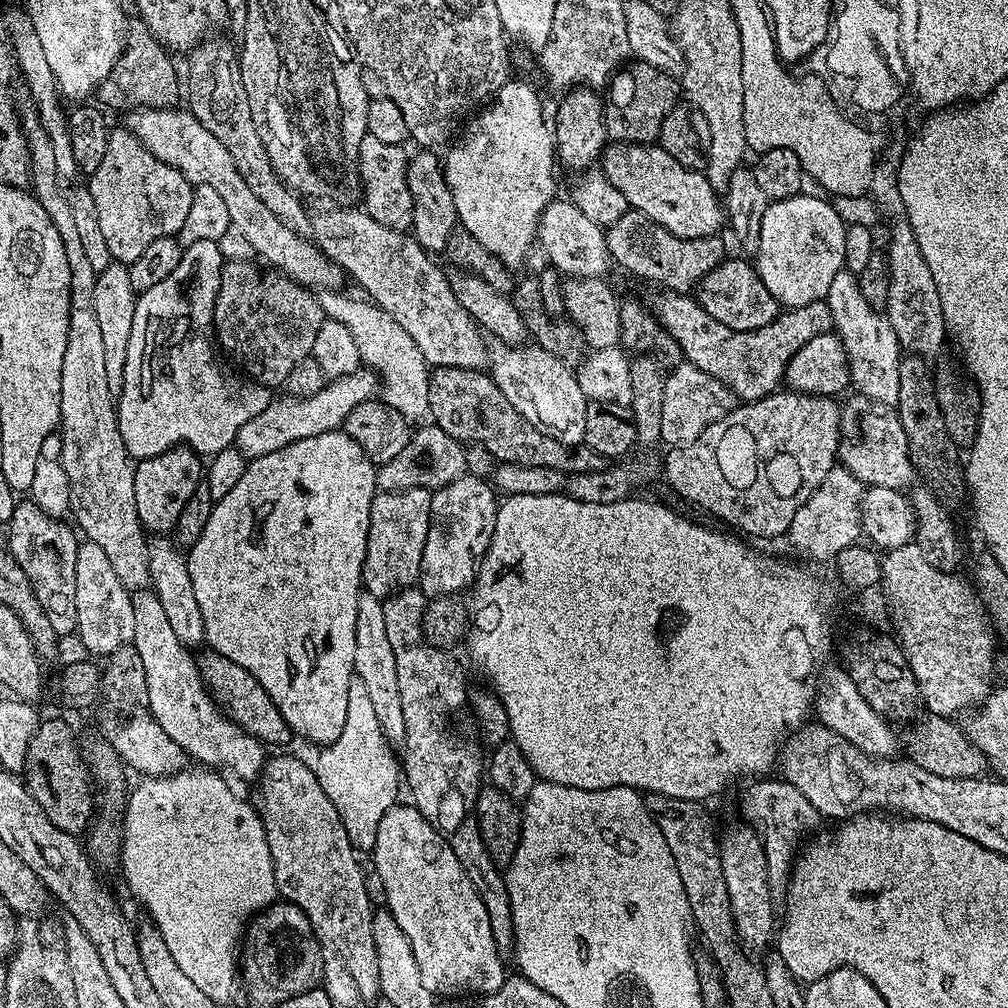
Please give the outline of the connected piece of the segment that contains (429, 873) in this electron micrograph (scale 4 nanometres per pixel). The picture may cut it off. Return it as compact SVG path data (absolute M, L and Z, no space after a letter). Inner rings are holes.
M398 802L382 816L372 858L378 878L384 886L384 896L388 899L387 911L392 913L402 933L409 939L410 949L418 962L419 973L427 990L436 998L460 998L465 994L481 997L489 996L504 985L506 971L500 961L503 960L502 953L496 949L494 930L490 930L490 914L486 914L486 906L482 906L482 898L453 848L415 805Z

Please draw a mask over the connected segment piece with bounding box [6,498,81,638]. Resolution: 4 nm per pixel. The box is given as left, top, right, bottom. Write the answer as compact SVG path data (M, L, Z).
M31 498L24 499L17 503L6 525L7 551L16 559L16 564L22 566L26 578L30 578L30 586L42 610L46 610L46 618L50 618L50 626L54 626L57 637L71 637L76 631L78 618L78 610L74 606L74 578L81 541L71 523L63 524L63 519L48 515Z

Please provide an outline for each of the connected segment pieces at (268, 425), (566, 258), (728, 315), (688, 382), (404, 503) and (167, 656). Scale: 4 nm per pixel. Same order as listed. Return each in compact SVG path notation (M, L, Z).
M361 366L355 372L345 376L335 377L331 382L325 383L318 394L309 396L281 395L282 398L273 399L271 404L262 410L238 430L236 435L235 451L245 456L245 461L251 462L262 458L266 454L274 454L274 450L282 450L302 438L314 438L318 434L337 431L344 420L362 402L373 399L378 392L378 377L371 368Z
M553 198L549 201L540 216L540 224L536 227L538 244L544 247L544 252L548 255L547 263L568 278L603 277L608 264L610 265L605 229L590 222L590 218L586 218L586 214L582 214L582 210L578 210L578 206L571 199L560 199Z
M725 258L714 266L700 279L700 283L694 292L694 299L700 303L702 310L710 314L710 318L718 318L722 326L730 326L730 330L762 330L762 326L768 326L778 318L782 311L782 305L773 294L763 285L762 278L751 263L744 260L731 260Z
M687 362L679 364L664 378L661 441L668 446L688 444L694 438L698 438L698 434L702 434L706 426L730 414L737 404L738 401L732 389L718 382L718 378L712 378L710 374L706 374L706 370L700 370L693 364Z
M407 488L397 492L377 491L370 506L370 530L366 538L363 591L381 598L395 596L403 588L413 587L420 579L422 550L426 550L426 534L430 530L430 502L432 492L426 488Z
M140 590L132 597L134 606L134 638L132 644L138 650L142 658L142 666L146 670L146 694L148 695L147 711L152 719L156 720L166 734L183 751L187 757L197 760L197 765L207 766L212 770L224 770L229 768L240 780L255 781L264 771L266 761L266 748L259 740L250 734L243 732L237 724L232 723L220 710L220 705L212 698L208 687L204 685L204 679L200 673L198 660L195 655L174 635L174 629L170 627L170 621L162 610L162 602L158 602L155 592Z

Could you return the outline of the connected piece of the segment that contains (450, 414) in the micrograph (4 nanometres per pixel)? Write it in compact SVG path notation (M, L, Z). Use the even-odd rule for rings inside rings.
M435 367L430 372L428 402L433 423L460 443L488 450L499 463L554 469L568 476L601 472L610 463L609 457L598 454L588 445L570 449L523 418L483 369Z

